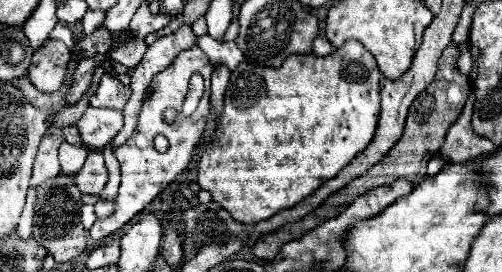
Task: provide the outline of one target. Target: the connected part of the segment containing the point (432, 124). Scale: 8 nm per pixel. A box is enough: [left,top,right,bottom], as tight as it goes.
[357,44,471,196]

